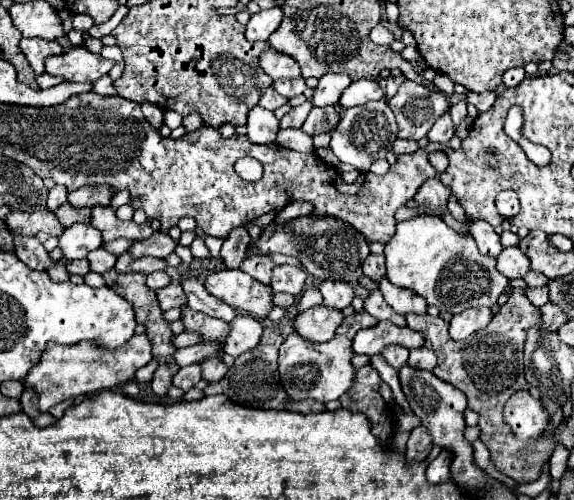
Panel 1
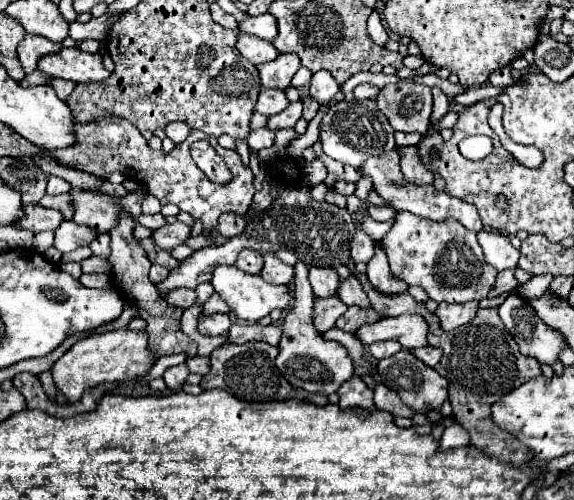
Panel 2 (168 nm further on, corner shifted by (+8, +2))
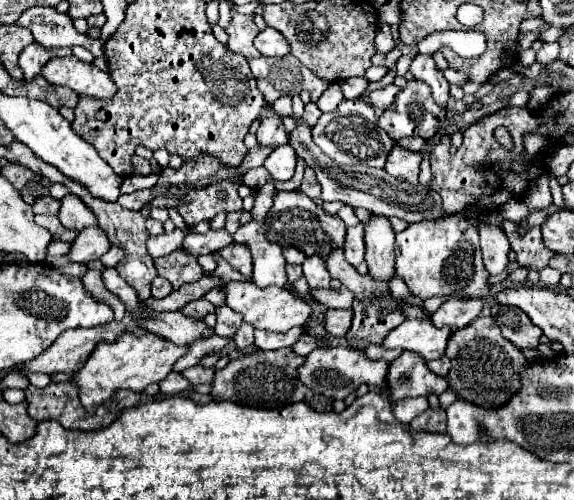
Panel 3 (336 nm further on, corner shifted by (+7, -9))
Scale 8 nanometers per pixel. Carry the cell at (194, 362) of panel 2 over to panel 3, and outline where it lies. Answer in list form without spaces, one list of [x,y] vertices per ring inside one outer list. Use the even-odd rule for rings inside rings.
[[[194,366],[182,372],[190,384],[210,384],[214,380],[214,368],[204,368],[204,366]]]

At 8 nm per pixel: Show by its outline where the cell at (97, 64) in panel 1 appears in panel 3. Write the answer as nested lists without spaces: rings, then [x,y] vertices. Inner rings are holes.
[[[76,56],[48,60],[42,68],[42,76],[56,86],[68,86],[76,94],[92,98],[110,98],[116,92],[116,84],[110,80],[108,72],[102,72],[94,64],[80,62]]]

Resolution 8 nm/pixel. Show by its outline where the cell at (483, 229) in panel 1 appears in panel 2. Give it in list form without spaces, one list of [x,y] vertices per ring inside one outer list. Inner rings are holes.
[[[389,151],[389,153],[381,153],[377,157],[369,157],[365,161],[365,165],[357,167],[357,171],[361,173],[361,177],[369,177],[371,179],[371,187],[373,191],[387,201],[389,207],[393,207],[397,213],[401,211],[409,211],[413,215],[431,219],[431,221],[445,221],[445,219],[457,219],[461,225],[465,225],[469,231],[481,231],[483,223],[481,217],[477,213],[477,209],[457,197],[451,197],[443,191],[437,191],[433,185],[409,185],[409,181],[405,181],[401,169],[399,169],[399,155],[397,151]]]

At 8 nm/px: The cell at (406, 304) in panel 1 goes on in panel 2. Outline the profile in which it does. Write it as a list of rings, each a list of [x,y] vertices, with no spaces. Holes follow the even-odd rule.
[[[375,241],[375,255],[367,263],[367,277],[371,285],[381,293],[405,293],[407,291],[405,281],[391,275],[385,251],[381,249],[381,241]]]

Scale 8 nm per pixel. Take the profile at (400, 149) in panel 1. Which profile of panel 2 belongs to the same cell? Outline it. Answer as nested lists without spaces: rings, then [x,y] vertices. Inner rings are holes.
[[[395,133],[397,147],[407,147],[407,145],[417,145],[421,141],[419,133]]]

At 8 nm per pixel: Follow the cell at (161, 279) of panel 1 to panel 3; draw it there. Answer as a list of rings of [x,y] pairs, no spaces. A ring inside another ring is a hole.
[[[156,276],[156,278],[152,280],[152,296],[154,296],[154,298],[162,298],[162,296],[166,296],[166,294],[170,294],[170,292],[172,292],[172,284],[170,284],[166,278]]]

